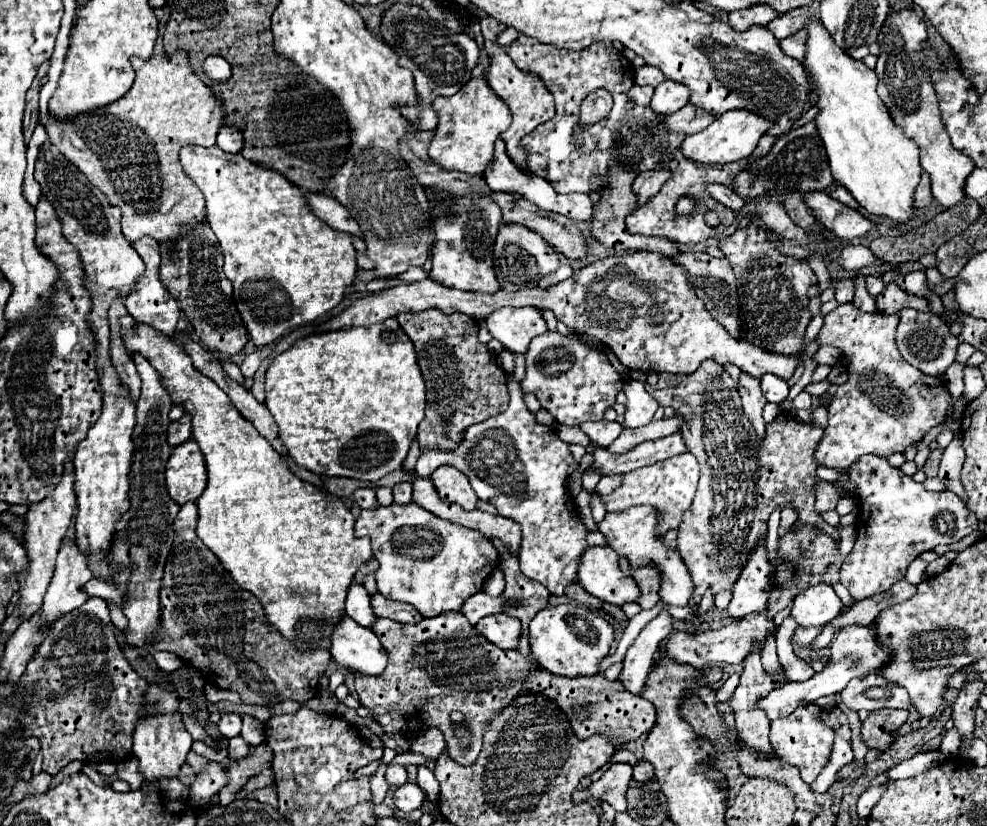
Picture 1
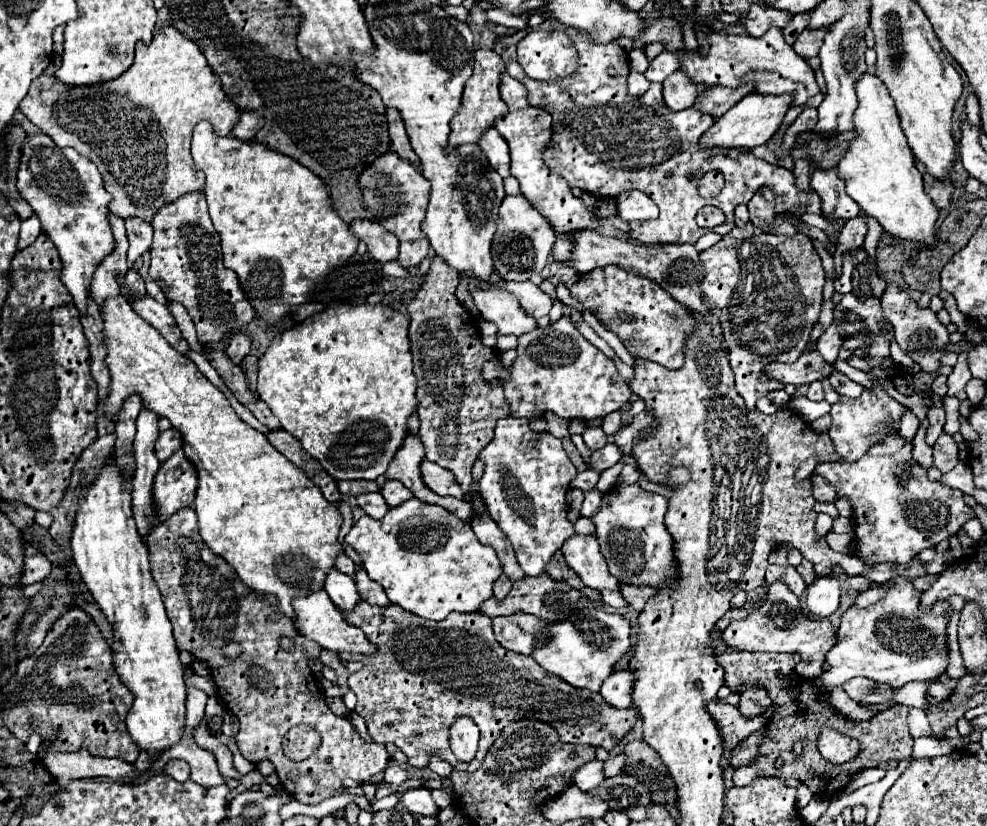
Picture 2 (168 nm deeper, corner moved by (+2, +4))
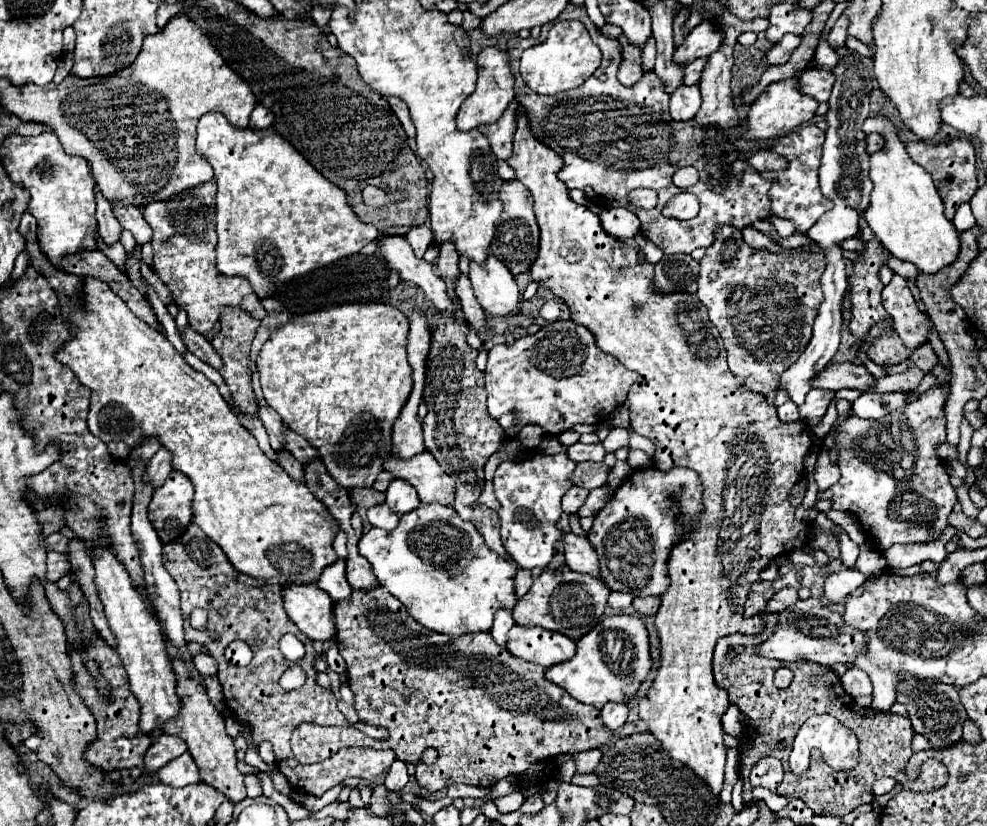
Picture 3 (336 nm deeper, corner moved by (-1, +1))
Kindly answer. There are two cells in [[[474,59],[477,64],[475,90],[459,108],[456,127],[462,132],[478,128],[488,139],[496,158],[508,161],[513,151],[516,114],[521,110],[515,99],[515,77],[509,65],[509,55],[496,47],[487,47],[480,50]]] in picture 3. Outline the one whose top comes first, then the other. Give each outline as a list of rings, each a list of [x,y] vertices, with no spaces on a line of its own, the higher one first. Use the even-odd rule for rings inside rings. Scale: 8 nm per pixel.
[[[487,47],[474,56],[477,64],[477,82],[475,90],[462,103],[456,116],[456,127],[459,131],[468,132],[485,124],[494,124],[506,111],[512,101],[515,101],[515,77],[509,65],[507,52],[496,47]]]
[[[512,101],[506,111],[494,124],[479,126],[478,130],[488,139],[492,153],[498,160],[506,160],[512,156],[513,135],[517,111],[521,110],[517,101]]]

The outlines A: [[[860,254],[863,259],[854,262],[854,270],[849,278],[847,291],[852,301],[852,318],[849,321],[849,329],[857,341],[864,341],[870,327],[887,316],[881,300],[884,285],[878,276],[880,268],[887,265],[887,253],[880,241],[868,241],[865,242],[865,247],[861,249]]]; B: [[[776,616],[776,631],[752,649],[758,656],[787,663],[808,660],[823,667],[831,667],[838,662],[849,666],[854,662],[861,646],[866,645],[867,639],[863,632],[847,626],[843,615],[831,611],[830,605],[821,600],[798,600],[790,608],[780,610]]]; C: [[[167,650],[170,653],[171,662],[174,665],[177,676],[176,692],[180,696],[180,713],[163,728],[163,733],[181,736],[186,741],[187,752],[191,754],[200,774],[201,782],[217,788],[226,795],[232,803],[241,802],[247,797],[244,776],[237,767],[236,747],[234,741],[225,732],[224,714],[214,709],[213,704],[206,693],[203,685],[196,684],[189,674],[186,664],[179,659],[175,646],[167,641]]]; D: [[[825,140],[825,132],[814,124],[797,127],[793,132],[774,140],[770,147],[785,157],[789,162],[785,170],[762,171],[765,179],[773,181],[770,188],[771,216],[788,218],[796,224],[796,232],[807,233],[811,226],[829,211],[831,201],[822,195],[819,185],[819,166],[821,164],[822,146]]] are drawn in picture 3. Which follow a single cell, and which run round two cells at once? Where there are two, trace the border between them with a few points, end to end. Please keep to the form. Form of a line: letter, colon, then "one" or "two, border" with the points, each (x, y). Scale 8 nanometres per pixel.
A: one
B: one
C: one
D: one

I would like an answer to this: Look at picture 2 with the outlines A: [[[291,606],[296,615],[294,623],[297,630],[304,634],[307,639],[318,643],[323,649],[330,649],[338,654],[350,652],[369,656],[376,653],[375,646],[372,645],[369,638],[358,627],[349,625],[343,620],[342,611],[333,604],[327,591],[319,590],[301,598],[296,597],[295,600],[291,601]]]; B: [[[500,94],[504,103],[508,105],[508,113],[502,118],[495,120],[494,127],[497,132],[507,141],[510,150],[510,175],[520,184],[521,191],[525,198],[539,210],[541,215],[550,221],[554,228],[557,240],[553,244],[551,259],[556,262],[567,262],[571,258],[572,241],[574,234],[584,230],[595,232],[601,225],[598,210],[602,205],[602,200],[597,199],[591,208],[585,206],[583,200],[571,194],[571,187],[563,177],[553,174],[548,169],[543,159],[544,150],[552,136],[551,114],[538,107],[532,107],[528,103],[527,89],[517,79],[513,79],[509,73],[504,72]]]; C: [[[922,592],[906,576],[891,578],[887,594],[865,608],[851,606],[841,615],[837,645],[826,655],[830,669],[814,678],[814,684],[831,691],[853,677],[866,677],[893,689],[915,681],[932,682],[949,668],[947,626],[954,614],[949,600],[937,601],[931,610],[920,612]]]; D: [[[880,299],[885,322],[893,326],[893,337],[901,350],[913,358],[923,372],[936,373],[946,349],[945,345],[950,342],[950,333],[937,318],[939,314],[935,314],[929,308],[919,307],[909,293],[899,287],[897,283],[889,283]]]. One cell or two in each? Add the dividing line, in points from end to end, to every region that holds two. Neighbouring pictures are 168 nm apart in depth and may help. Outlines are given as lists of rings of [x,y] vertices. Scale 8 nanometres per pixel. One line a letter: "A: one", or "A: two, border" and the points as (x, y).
A: one
B: one
C: one
D: one

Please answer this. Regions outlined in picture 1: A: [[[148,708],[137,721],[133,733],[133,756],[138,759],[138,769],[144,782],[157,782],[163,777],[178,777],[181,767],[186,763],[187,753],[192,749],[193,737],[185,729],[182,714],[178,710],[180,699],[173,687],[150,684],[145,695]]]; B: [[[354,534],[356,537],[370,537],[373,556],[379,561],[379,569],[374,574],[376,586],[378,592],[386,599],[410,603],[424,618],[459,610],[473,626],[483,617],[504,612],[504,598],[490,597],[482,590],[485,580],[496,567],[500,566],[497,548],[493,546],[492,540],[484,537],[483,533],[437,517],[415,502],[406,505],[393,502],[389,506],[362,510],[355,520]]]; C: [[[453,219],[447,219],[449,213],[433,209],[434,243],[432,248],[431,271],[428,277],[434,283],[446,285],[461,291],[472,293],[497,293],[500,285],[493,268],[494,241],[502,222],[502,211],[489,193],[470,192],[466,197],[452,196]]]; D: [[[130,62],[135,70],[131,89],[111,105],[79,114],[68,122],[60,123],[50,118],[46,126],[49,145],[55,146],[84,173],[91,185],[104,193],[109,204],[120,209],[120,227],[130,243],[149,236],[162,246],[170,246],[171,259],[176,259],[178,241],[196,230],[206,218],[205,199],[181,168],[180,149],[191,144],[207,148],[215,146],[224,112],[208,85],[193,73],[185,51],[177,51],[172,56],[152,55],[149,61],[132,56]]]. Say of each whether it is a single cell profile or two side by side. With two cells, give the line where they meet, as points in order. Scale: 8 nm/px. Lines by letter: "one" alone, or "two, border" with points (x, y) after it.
A: one
B: two, border (482, 590), (470, 595), (460, 605), (459, 609)
C: one
D: one

